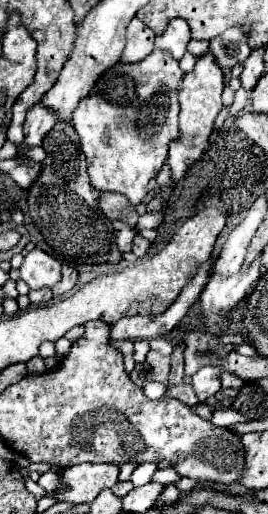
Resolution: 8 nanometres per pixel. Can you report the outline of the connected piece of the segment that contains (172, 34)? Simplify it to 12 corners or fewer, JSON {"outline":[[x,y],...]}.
{"outline":[[174,18],[156,48],[166,48],[180,60],[190,42],[190,26]]}

